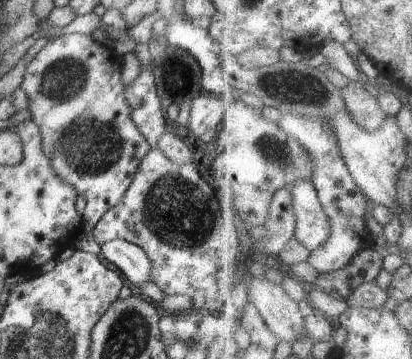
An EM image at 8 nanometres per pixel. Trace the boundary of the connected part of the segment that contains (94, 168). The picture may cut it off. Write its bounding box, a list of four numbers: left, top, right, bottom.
[20,34,150,232]

